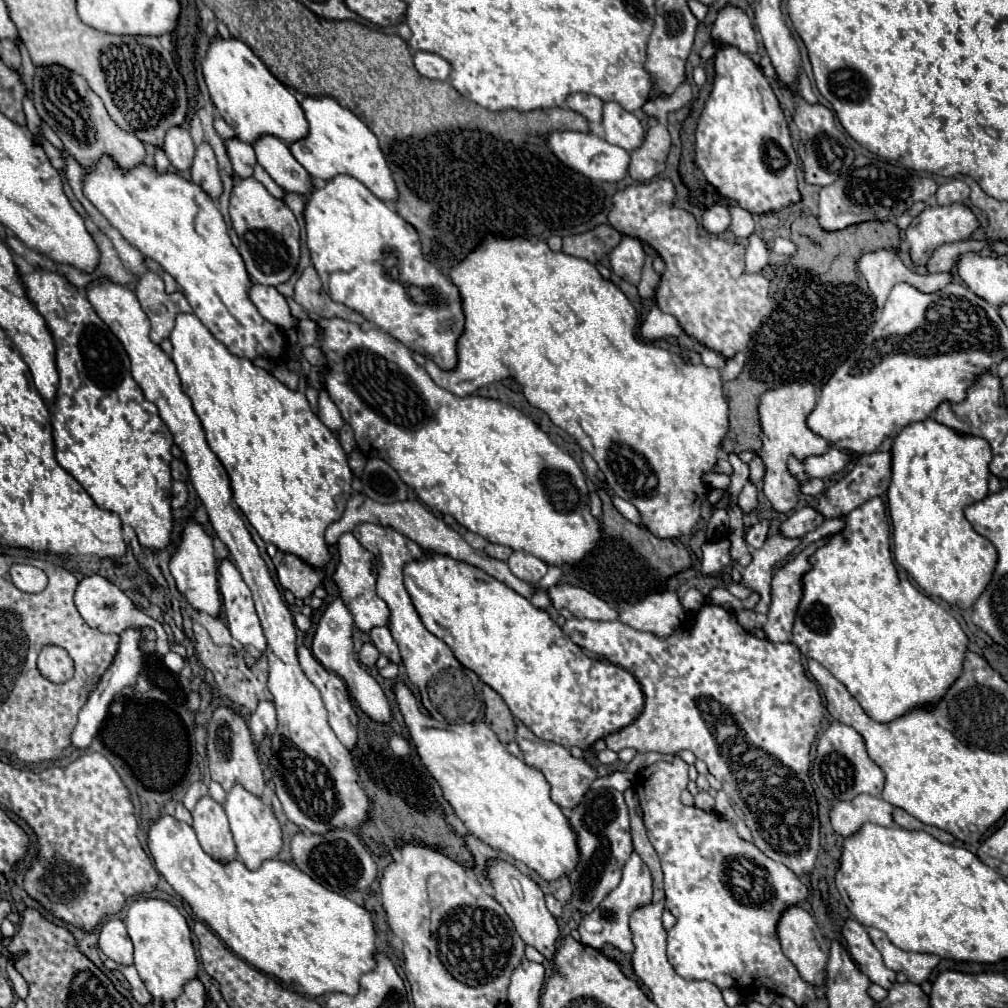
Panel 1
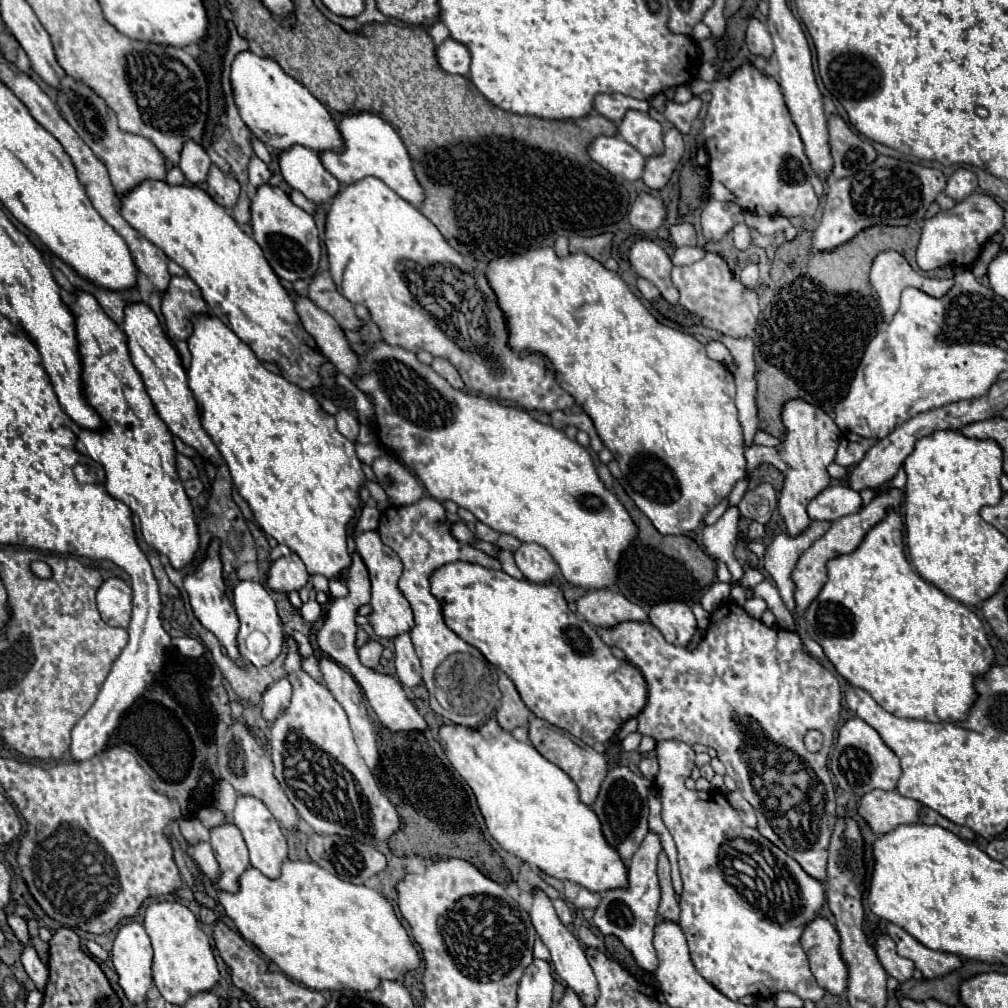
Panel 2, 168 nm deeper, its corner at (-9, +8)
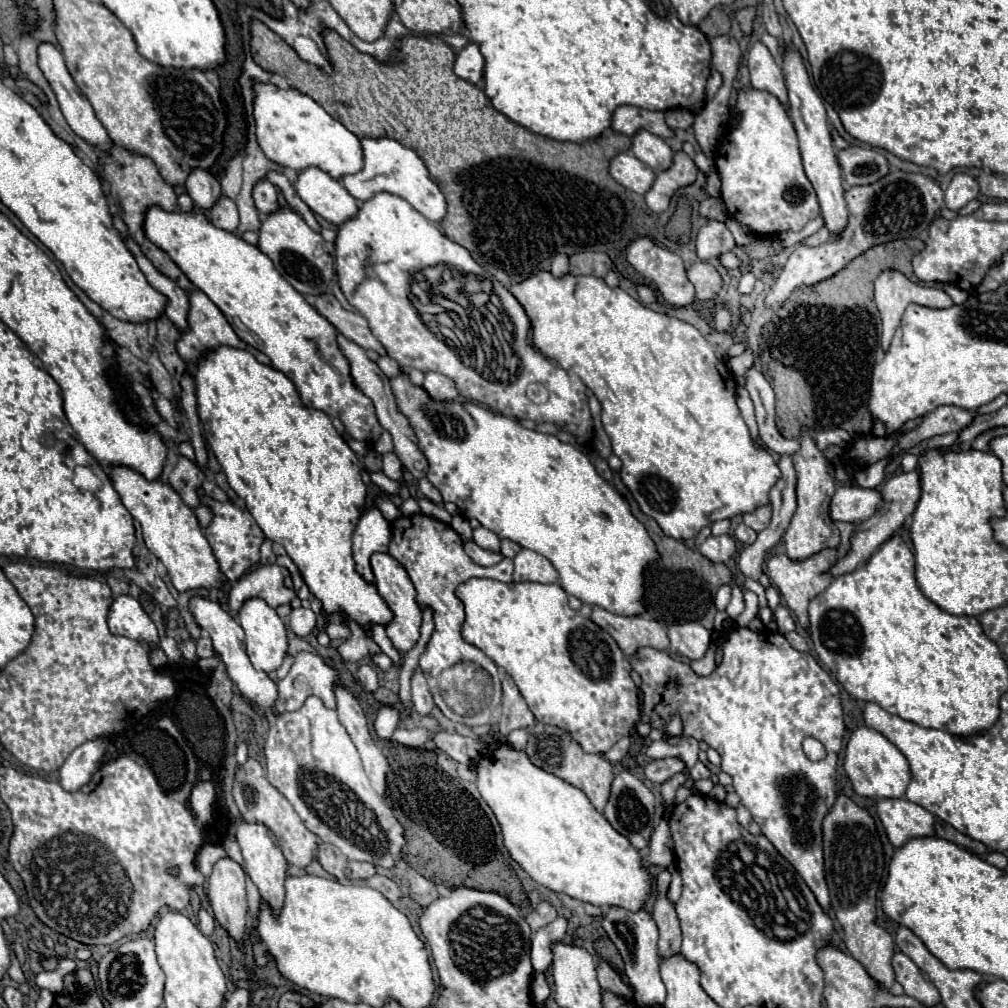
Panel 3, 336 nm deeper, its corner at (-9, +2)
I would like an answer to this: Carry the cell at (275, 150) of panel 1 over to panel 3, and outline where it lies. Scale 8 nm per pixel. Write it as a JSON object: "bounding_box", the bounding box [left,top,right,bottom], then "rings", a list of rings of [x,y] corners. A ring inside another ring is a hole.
{"bounding_box":[294,167,358,227],"rings":[[[316,167],[298,173],[294,189],[312,213],[336,227],[354,219],[358,213],[358,201],[344,189],[344,185]]]}

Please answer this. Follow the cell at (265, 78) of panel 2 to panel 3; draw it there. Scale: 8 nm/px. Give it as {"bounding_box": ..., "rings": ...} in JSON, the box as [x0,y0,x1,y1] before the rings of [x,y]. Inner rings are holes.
{"bounding_box":[254,83,362,179],"rings":[[[272,83],[254,85],[254,119],[256,137],[264,155],[280,167],[290,167],[296,173],[308,167],[318,167],[334,179],[340,179],[362,169],[360,139],[350,133],[340,121],[332,119],[314,99],[296,89],[282,91]]]}

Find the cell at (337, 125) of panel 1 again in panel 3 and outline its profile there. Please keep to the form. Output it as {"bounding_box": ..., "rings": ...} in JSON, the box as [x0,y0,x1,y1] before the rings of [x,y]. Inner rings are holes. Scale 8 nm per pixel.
{"bounding_box":[342,139,446,223],"rings":[[[362,139],[364,149],[364,169],[356,175],[342,177],[342,185],[348,189],[352,197],[358,201],[368,201],[376,193],[392,193],[402,199],[406,199],[416,211],[420,211],[426,219],[440,223],[446,215],[446,199],[438,185],[430,179],[430,173],[424,165],[424,161],[408,147],[400,145],[394,139]]]}

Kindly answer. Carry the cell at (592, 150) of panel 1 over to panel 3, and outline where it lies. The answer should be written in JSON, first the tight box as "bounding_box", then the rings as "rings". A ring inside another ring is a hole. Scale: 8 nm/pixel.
{"bounding_box":[610,151,656,195],"rings":[[[630,151],[620,153],[610,161],[610,175],[626,189],[640,195],[650,191],[650,185],[654,183],[656,177],[656,173],[648,165],[638,161]]]}

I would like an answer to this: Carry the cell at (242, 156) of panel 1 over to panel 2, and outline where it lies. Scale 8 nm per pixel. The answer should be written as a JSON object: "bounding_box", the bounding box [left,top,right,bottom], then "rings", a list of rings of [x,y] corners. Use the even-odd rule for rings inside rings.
{"bounding_box":[248,155,270,187],"rings":[[[256,155],[250,159],[248,175],[250,175],[250,183],[252,183],[254,187],[260,187],[260,185],[268,183],[268,179],[270,179],[270,171],[268,171],[266,163],[264,163],[262,159],[258,159]]]}

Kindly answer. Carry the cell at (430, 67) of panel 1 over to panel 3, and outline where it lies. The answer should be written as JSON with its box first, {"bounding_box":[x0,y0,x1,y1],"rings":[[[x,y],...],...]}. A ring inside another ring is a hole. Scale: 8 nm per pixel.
{"bounding_box":[454,43,484,83],"rings":[[[476,43],[466,45],[464,49],[458,51],[456,63],[454,63],[454,73],[470,83],[482,83],[482,73],[484,73],[484,57],[478,49]]]}

